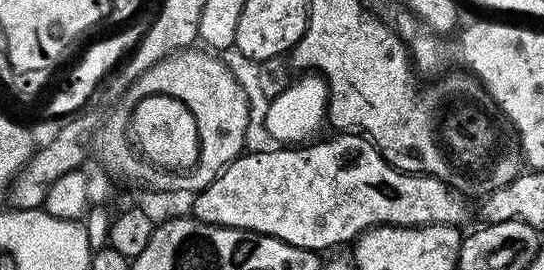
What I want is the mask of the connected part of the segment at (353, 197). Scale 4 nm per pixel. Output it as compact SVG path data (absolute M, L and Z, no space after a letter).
M342 131L331 141L301 147L274 147L267 153L243 152L219 177L197 194L192 215L197 221L229 229L247 229L275 237L292 247L323 251L333 245L353 242L367 229L380 225L453 225L462 227L470 209L457 188L425 173L403 173L384 159L378 146L358 131Z

